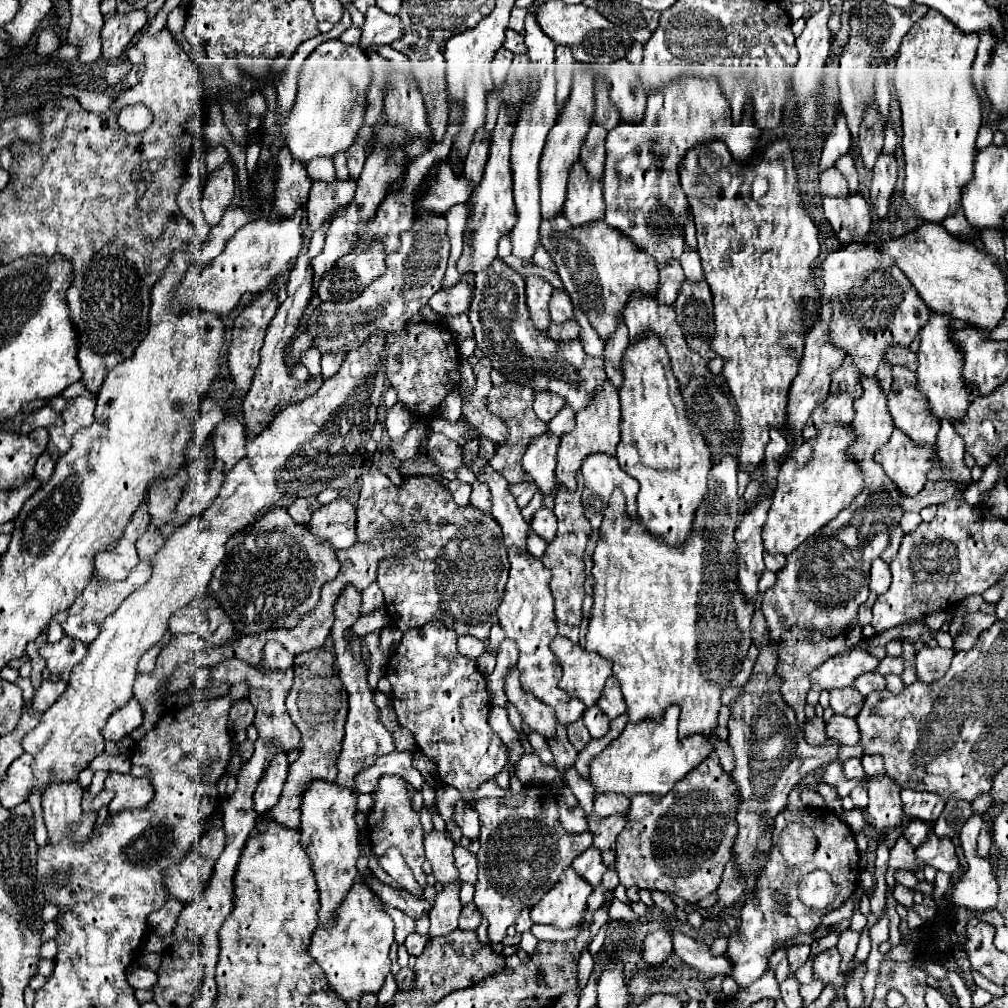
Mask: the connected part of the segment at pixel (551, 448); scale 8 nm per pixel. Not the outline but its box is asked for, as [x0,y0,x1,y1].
[522,431,560,495]

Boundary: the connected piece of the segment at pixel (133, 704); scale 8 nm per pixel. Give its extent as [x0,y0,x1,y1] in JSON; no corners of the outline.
[102,697,142,741]

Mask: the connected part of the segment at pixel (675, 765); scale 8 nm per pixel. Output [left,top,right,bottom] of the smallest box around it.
[590,705,712,797]

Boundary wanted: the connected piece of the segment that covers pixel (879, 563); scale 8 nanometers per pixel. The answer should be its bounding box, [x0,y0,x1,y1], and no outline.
[870,559,890,595]

